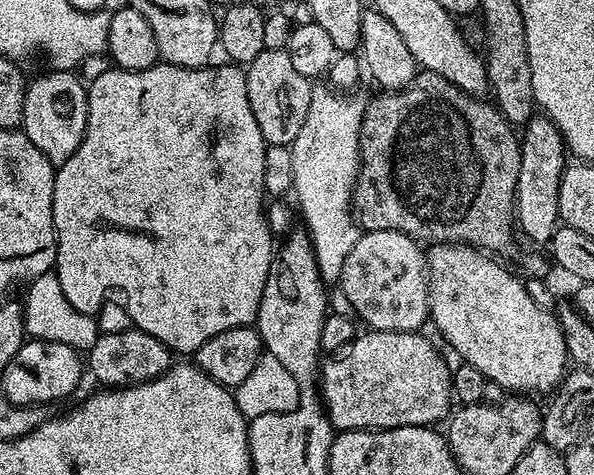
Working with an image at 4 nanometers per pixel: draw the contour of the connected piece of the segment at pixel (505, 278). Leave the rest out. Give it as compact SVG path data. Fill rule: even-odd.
M437 242L427 252L429 274L429 320L445 335L445 340L461 355L464 363L483 370L486 380L494 380L509 394L552 393L567 371L565 335L550 309L531 302L524 283L516 280L492 255L467 244Z

